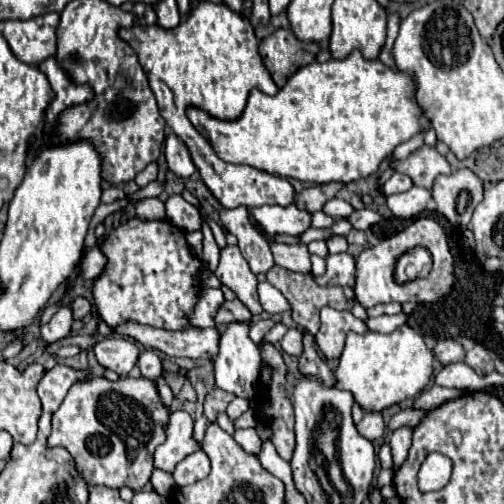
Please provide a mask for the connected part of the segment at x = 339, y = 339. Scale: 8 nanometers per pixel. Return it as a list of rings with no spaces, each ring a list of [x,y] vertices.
[[[324,307],[324,311],[320,311],[320,317],[322,317],[322,325],[320,325],[320,331],[316,333],[316,345],[320,347],[326,359],[340,357],[348,331],[354,331],[354,333],[368,331],[364,321],[356,319],[350,311],[336,311],[336,309]]]

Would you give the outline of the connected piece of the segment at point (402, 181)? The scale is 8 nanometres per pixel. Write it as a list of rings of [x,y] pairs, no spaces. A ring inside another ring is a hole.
[[[394,173],[384,185],[384,193],[386,195],[392,195],[392,193],[402,193],[402,191],[408,191],[412,187],[412,179],[408,179],[408,175],[402,175],[402,173]]]

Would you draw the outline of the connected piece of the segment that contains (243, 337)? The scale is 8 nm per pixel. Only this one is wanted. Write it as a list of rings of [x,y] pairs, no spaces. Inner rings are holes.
[[[242,321],[230,323],[220,337],[220,353],[214,359],[216,385],[224,391],[249,400],[255,398],[260,373],[260,351],[252,339],[248,339],[248,325]]]

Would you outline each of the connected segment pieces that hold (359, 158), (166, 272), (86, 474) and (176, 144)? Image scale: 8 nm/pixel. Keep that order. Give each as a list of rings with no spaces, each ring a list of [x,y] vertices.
[[[352,51],[346,59],[330,59],[326,63],[314,61],[300,67],[276,95],[252,89],[246,109],[234,121],[216,119],[198,107],[188,107],[186,115],[226,163],[250,165],[272,175],[306,183],[352,183],[372,175],[378,165],[392,155],[396,145],[410,139],[420,129],[430,127],[420,105],[414,101],[414,89],[414,81],[408,73],[392,71],[382,61],[368,61],[360,51]]]
[[[130,217],[124,225],[108,233],[98,247],[108,259],[104,271],[90,287],[98,321],[104,321],[108,327],[120,327],[134,321],[166,331],[190,327],[188,315],[192,315],[192,307],[196,307],[196,299],[200,299],[200,273],[206,265],[190,249],[180,227],[168,219],[142,221],[140,217]]]
[[[90,377],[76,381],[52,415],[48,447],[64,447],[88,487],[104,485],[140,491],[154,471],[152,455],[164,443],[168,415],[170,407],[162,403],[156,381],[152,379],[120,377],[118,381],[108,381],[104,377]]]
[[[174,133],[168,135],[168,139],[166,139],[164,155],[166,155],[170,171],[174,171],[178,177],[190,177],[196,171],[192,157],[188,153],[188,147],[184,147],[184,143]]]

